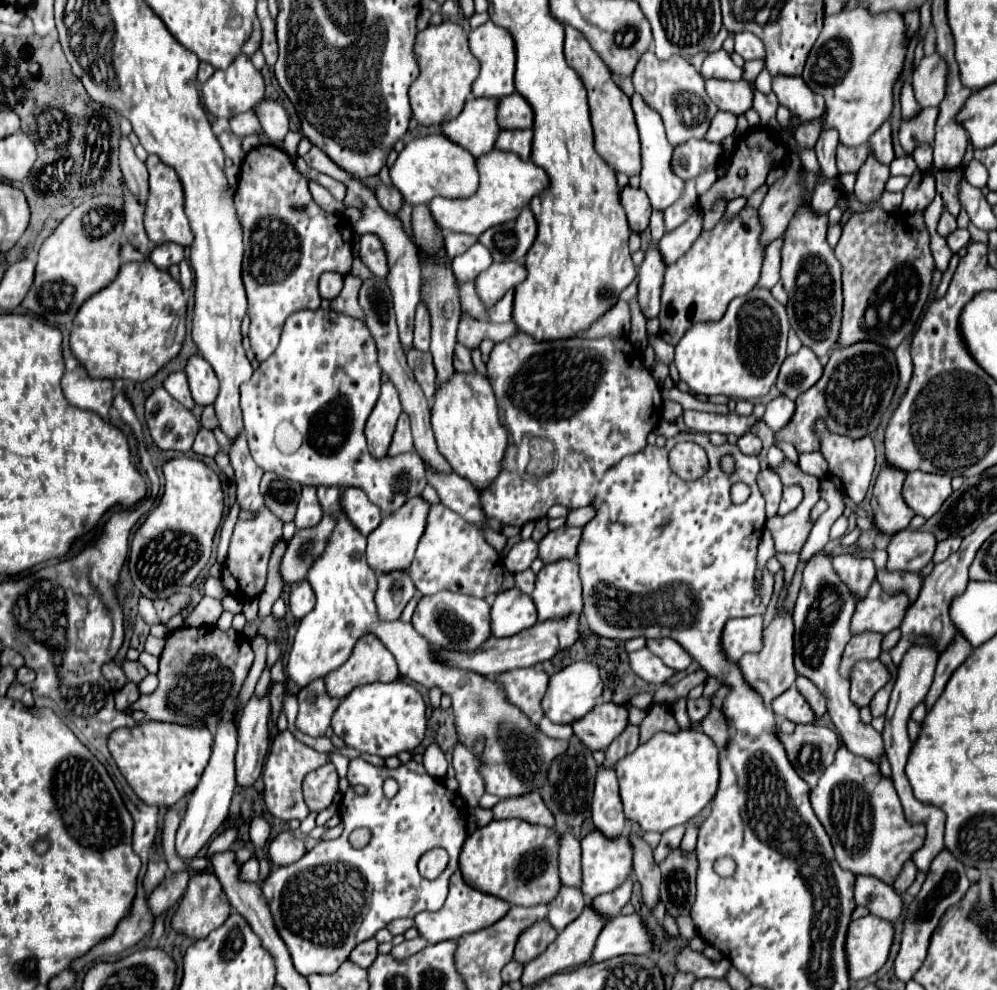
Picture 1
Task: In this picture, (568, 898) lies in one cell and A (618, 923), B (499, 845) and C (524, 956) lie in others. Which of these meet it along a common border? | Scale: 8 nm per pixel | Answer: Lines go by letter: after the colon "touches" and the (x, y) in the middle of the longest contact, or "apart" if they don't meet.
A: apart
B: touches (555, 893)
C: touches (551, 925)

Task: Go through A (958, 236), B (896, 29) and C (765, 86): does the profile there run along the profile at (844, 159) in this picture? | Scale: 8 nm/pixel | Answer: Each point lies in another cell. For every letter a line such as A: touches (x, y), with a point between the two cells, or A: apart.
A: apart
B: touches (851, 145)
C: apart

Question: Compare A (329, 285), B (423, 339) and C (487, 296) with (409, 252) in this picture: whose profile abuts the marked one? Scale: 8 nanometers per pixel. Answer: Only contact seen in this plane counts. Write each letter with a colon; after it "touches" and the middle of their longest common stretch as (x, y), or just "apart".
A: apart
B: touches (414, 322)
C: apart

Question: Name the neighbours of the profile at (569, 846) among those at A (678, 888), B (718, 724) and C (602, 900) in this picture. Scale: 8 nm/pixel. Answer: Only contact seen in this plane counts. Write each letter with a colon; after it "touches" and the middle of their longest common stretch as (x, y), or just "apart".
A: apart
B: apart
C: apart

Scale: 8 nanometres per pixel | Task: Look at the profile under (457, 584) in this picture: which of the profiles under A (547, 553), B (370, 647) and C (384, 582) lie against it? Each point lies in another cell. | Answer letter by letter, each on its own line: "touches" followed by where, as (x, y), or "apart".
A: apart
B: apart
C: touches (413, 580)

